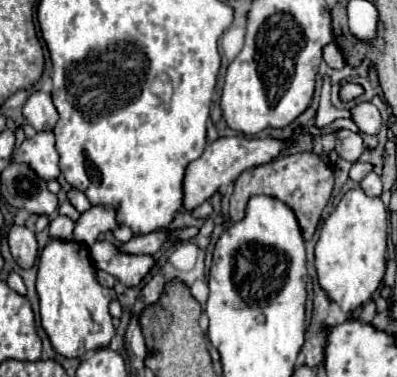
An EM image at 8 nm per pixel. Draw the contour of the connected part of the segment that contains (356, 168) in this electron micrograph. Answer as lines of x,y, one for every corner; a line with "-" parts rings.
355,162
353,168
351,168
351,172
349,172
349,178
355,180
355,182
361,182
371,170
373,170
371,162

